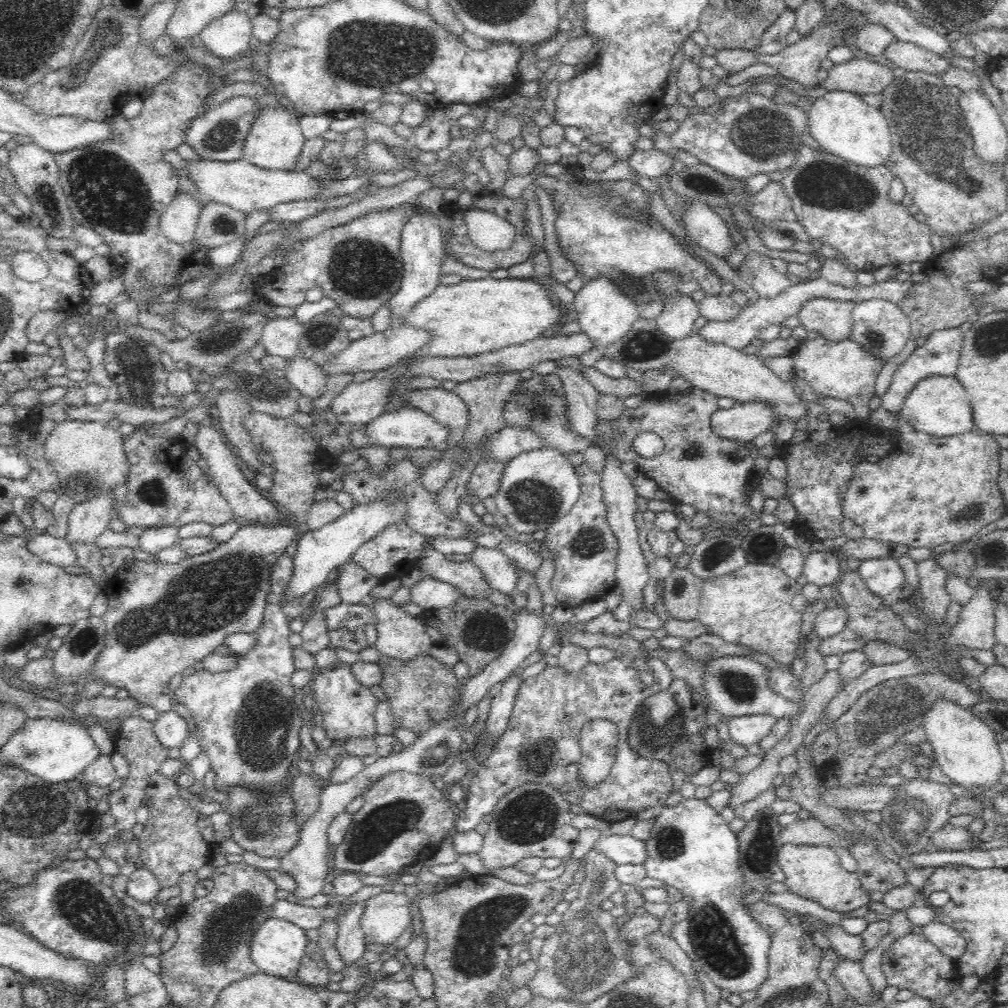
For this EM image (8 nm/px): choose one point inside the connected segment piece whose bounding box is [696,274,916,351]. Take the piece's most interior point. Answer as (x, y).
(738, 332)

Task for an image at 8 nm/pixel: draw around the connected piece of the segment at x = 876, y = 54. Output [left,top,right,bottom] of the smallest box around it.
[855,23,896,61]

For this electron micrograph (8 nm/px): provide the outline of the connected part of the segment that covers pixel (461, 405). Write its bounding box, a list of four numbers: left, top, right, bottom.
[407,387,470,449]

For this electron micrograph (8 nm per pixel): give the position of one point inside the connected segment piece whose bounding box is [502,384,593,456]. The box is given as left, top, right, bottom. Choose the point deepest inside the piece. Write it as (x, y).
(547, 414)

